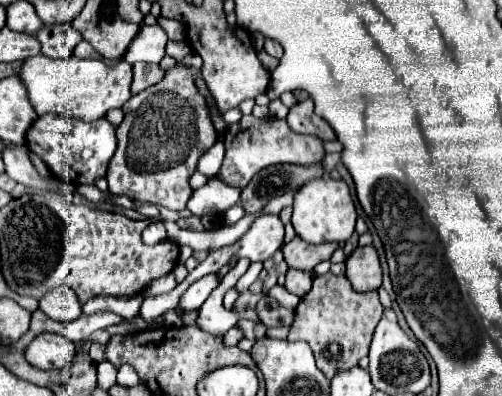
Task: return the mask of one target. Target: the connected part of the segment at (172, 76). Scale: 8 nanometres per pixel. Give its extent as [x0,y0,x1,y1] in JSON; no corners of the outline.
[108,65,218,211]

